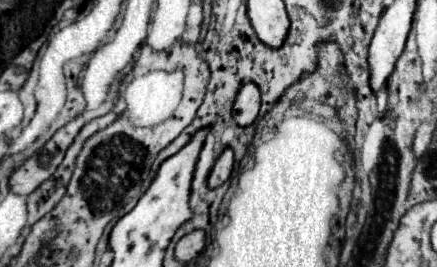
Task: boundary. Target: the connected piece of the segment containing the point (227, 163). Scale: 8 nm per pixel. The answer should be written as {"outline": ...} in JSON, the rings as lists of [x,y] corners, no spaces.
{"outline":[[[225,148],[209,174],[209,188],[217,188],[217,186],[225,184],[231,176],[231,170],[233,170],[233,150]]]}

